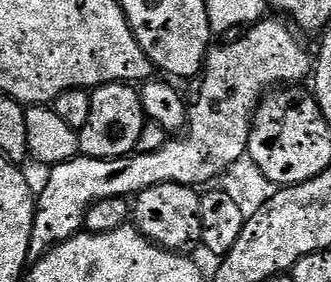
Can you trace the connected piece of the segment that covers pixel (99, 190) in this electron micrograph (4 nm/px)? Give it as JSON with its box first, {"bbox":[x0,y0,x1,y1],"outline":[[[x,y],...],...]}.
{"bbox":[29,18,313,260],"outline":[[[274,18],[262,19],[260,22],[256,22],[250,25],[248,29],[244,31],[245,34],[242,38],[237,38],[234,42],[229,42],[226,46],[221,46],[210,53],[204,67],[203,73],[200,75],[199,83],[201,82],[201,87],[197,90],[197,95],[191,98],[189,102],[189,121],[185,124],[185,129],[180,136],[173,136],[166,141],[163,148],[159,148],[155,152],[147,152],[146,154],[138,154],[136,152],[131,154],[126,154],[123,158],[87,158],[84,156],[78,156],[67,160],[63,164],[52,167],[48,171],[49,174],[45,178],[45,187],[39,190],[39,193],[35,198],[35,205],[33,208],[33,231],[31,232],[31,244],[29,245],[29,256],[30,259],[36,260],[42,258],[44,254],[48,254],[49,251],[55,249],[59,244],[63,244],[67,240],[71,240],[76,236],[76,234],[82,233],[85,217],[87,212],[91,209],[95,203],[104,198],[123,198],[128,199],[130,196],[136,196],[140,190],[146,190],[151,188],[155,184],[167,184],[168,182],[175,182],[177,184],[183,184],[184,186],[192,186],[194,188],[204,187],[206,184],[204,182],[209,182],[212,178],[215,180],[220,179],[225,171],[230,170],[233,165],[236,164],[241,158],[246,157],[249,148],[249,134],[253,130],[253,113],[257,111],[257,105],[261,99],[269,92],[272,88],[282,86],[282,85],[294,85],[306,81],[310,74],[312,73],[313,58],[311,54],[308,54],[306,48],[299,42],[298,38],[295,36],[294,32],[283,22],[282,19]]]}

